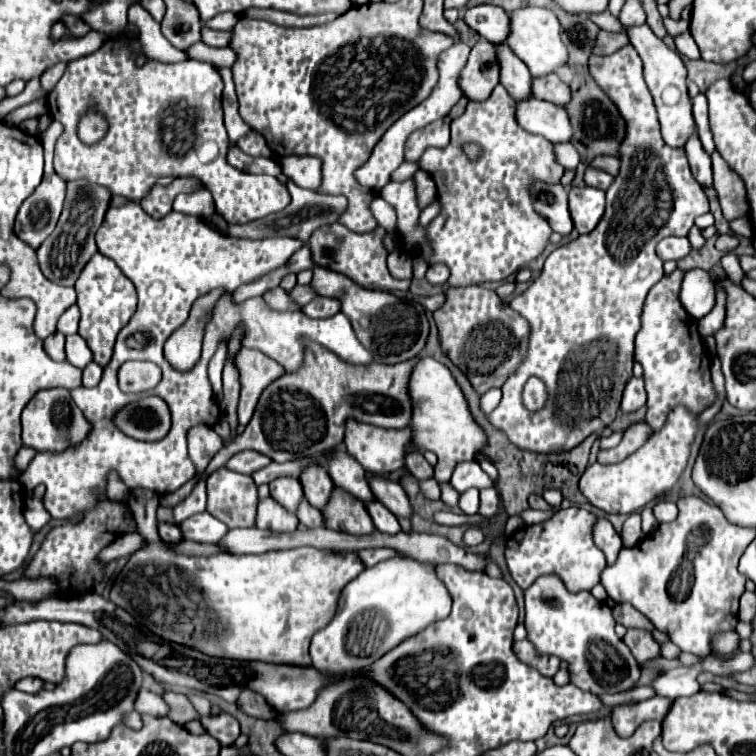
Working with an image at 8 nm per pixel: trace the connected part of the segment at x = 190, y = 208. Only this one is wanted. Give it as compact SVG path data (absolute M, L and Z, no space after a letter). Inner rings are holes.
M206 188L194 194L178 194L174 198L174 210L184 214L196 214L202 218L210 218L214 214L214 202Z

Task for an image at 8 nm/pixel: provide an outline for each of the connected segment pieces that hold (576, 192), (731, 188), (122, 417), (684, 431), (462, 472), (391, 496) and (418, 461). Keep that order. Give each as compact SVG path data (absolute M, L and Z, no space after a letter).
M582 186L570 188L568 192L568 208L574 222L574 228L580 234L588 234L596 228L604 214L604 192L598 188Z
M718 152L712 156L712 168L714 168L714 190L718 192L724 218L726 220L748 218L750 206L746 206L746 188L742 186L742 178L738 178L734 170L730 170L730 166Z
M142 398L116 416L116 426L138 440L160 440L170 430L170 412L162 398Z
M678 406L670 412L666 426L660 432L654 432L650 440L640 450L630 454L624 462L612 466L602 466L598 462L590 464L580 478L580 492L594 508L602 512L636 512L638 502L634 498L644 498L646 506L658 494L668 492L676 484L686 468L696 428L696 414L690 414L684 406Z
M470 460L470 462L462 462L456 466L456 472L452 474L450 484L458 494L462 494L468 488L478 488L478 490L490 488L492 480L488 478L488 474L480 468L476 460Z
M368 474L368 482L370 482L370 488L374 490L374 498L380 500L392 514L410 518L412 508L410 508L406 492L402 490L402 486L398 482L392 482L392 480L376 476L376 474Z
M410 452L406 454L406 468L412 472L416 480L430 480L434 476L434 468L426 462L422 452Z

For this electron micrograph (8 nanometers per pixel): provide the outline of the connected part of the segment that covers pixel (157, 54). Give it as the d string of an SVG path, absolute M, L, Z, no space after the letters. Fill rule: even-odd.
M130 6L128 10L128 22L138 28L140 42L144 46L144 52L160 62L180 62L186 60L188 56L174 48L164 34L160 32L160 24L142 8L142 6Z

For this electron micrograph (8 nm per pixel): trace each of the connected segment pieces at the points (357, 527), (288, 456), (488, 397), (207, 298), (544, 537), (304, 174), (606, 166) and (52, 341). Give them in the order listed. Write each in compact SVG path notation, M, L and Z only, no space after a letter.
M334 488L330 502L326 504L326 510L322 510L326 528L340 530L348 534L370 534L374 530L374 524L362 504L362 500L354 498L352 494L346 494L342 488Z
M306 342L306 358L302 366L296 372L282 374L282 378L276 378L270 386L266 386L244 432L230 440L212 458L206 474L222 468L236 452L242 450L256 450L274 462L288 462L304 456L314 458L314 454L322 454L324 450L342 444L348 416L380 428L406 428L412 410L408 378L416 360L418 358L398 366L378 362L370 362L370 366L354 366L342 362L342 358L330 354L324 346Z
M492 388L480 396L480 410L484 414L490 414L498 404L500 404L500 388Z
M212 290L198 298L187 321L166 340L164 356L176 370L190 370L198 362L206 324L214 308L214 298L218 298L218 294L222 294L222 290Z
M570 506L566 510L558 510L556 516L546 522L524 526L516 534L508 536L506 562L516 584L526 590L542 574L558 572L570 592L592 590L600 582L600 574L606 568L606 558L592 540L594 524L596 516L592 512L588 512L586 508Z
M286 156L286 158L280 158L278 164L282 166L282 172L298 186L304 186L310 190L320 186L322 168L320 168L318 158L314 158L314 156Z
M602 156L602 158L596 158L594 162L590 162L590 166L600 168L600 170L612 174L612 176L616 176L618 170L620 170L620 164L618 164L618 158L616 158L616 156Z
M52 334L50 338L44 340L44 350L46 354L56 360L56 362L64 362L66 354L64 354L64 334Z

